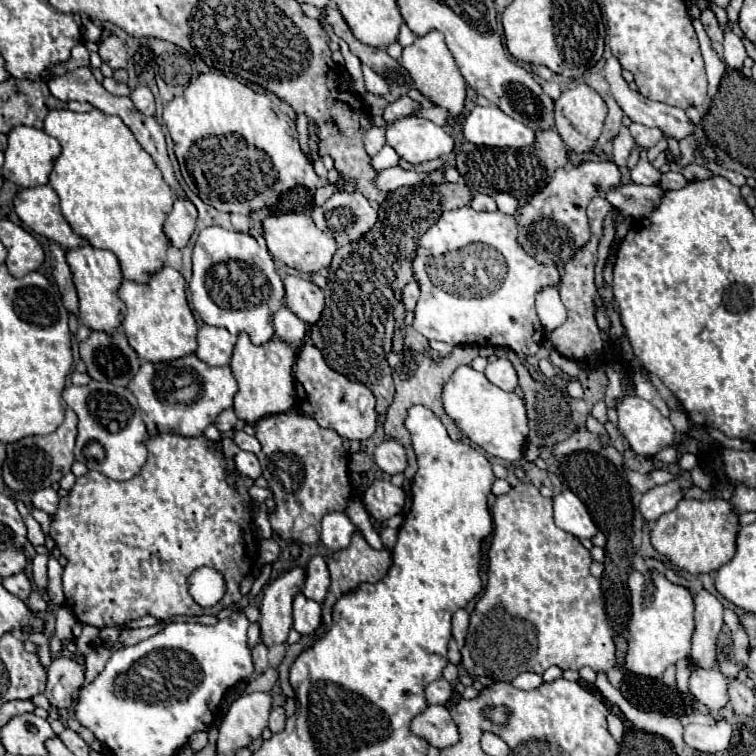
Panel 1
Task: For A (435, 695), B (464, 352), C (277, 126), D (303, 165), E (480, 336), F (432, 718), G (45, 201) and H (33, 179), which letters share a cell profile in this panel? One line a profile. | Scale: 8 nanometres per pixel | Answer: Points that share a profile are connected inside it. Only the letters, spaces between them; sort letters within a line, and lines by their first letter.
A
B
C D
E
F
G
H

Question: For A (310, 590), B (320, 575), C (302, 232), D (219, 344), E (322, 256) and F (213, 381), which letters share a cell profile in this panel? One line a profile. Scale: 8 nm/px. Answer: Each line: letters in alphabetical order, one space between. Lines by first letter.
A B
C E
D
F

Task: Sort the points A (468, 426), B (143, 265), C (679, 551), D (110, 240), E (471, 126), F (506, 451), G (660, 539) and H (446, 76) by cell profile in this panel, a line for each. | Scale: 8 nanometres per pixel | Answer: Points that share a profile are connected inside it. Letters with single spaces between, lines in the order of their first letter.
A F
B D
C G
E
H

